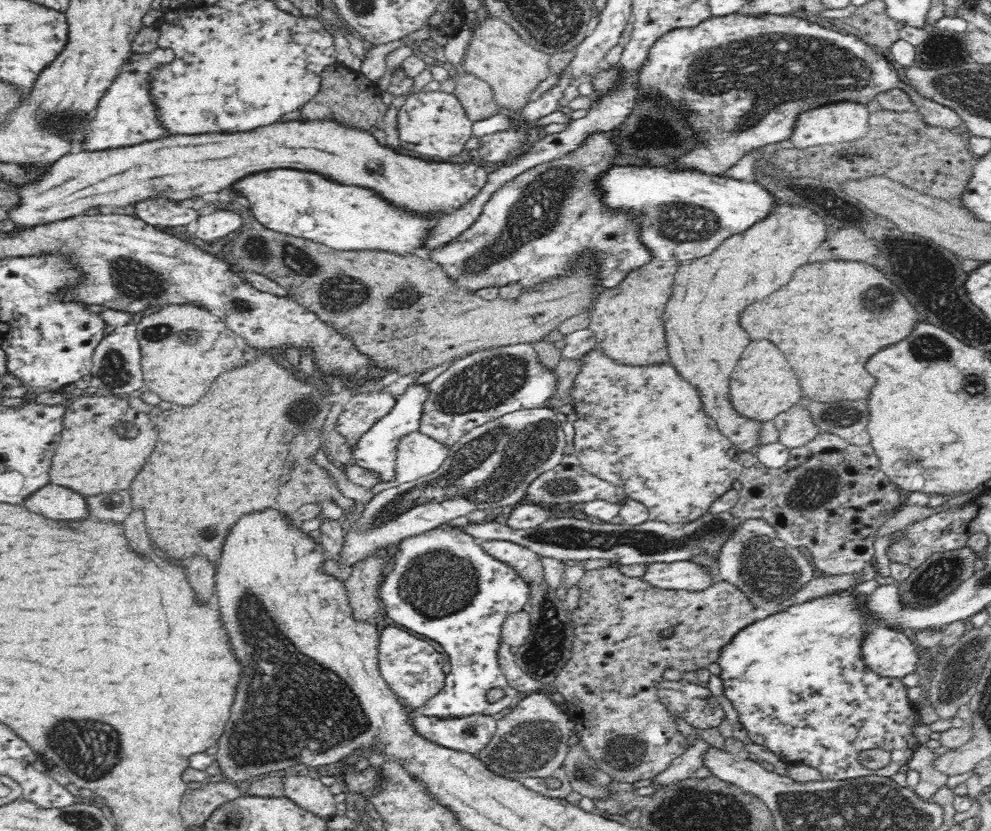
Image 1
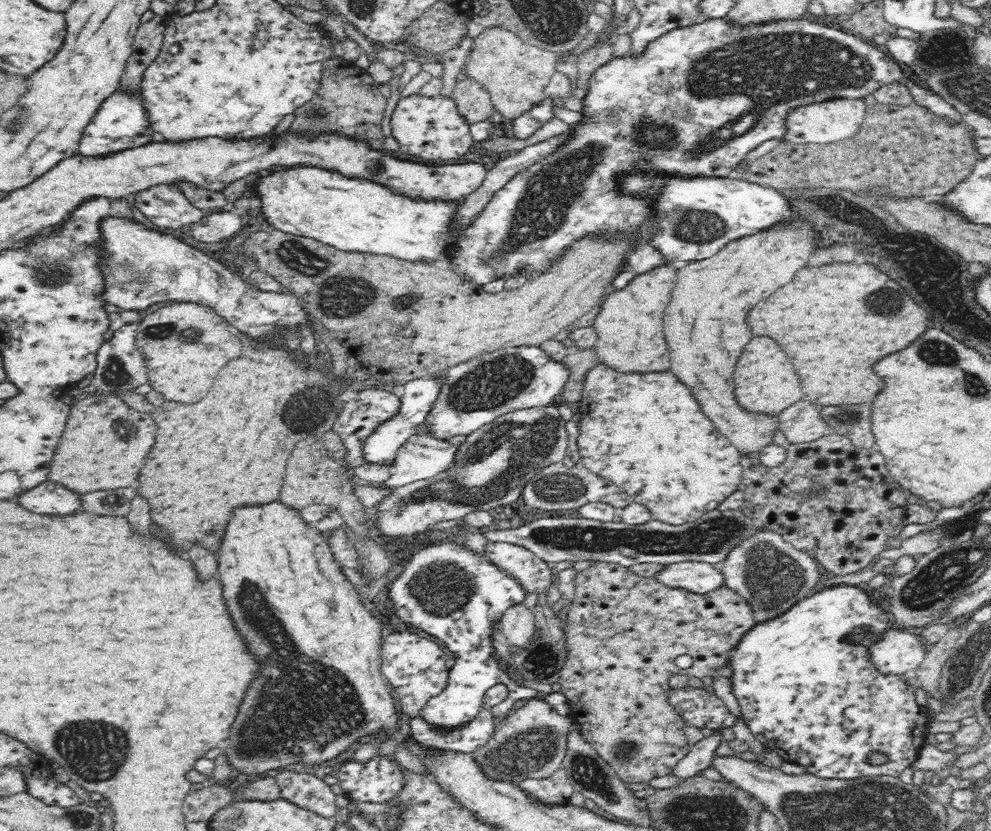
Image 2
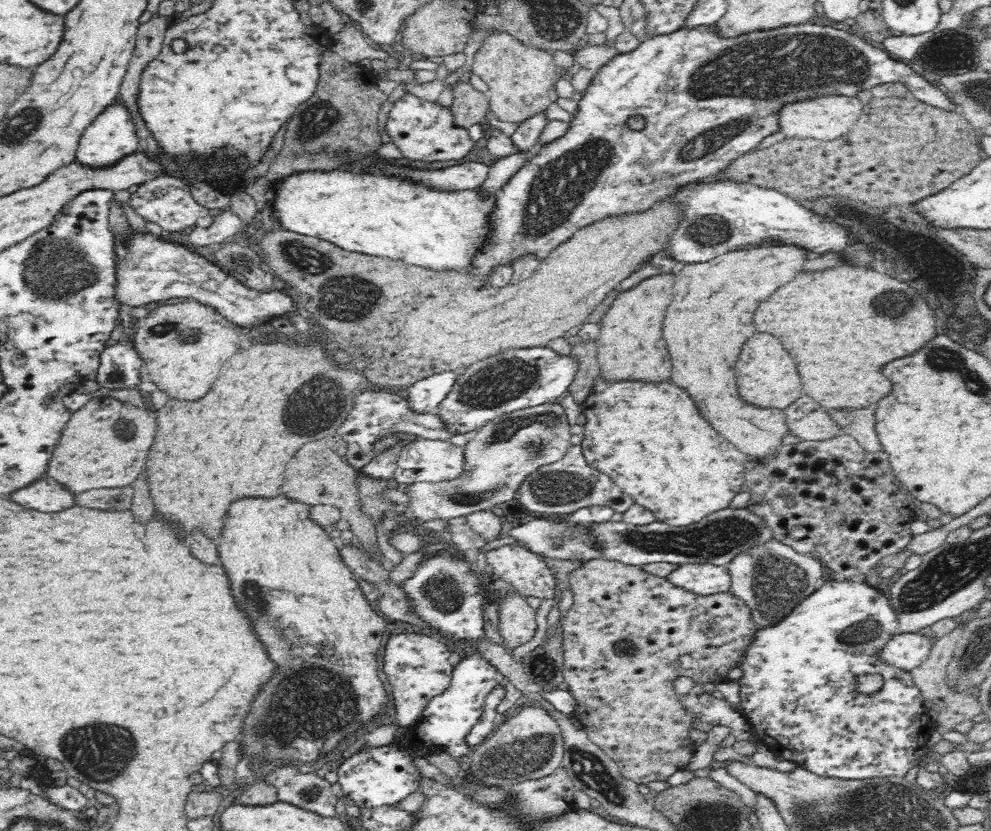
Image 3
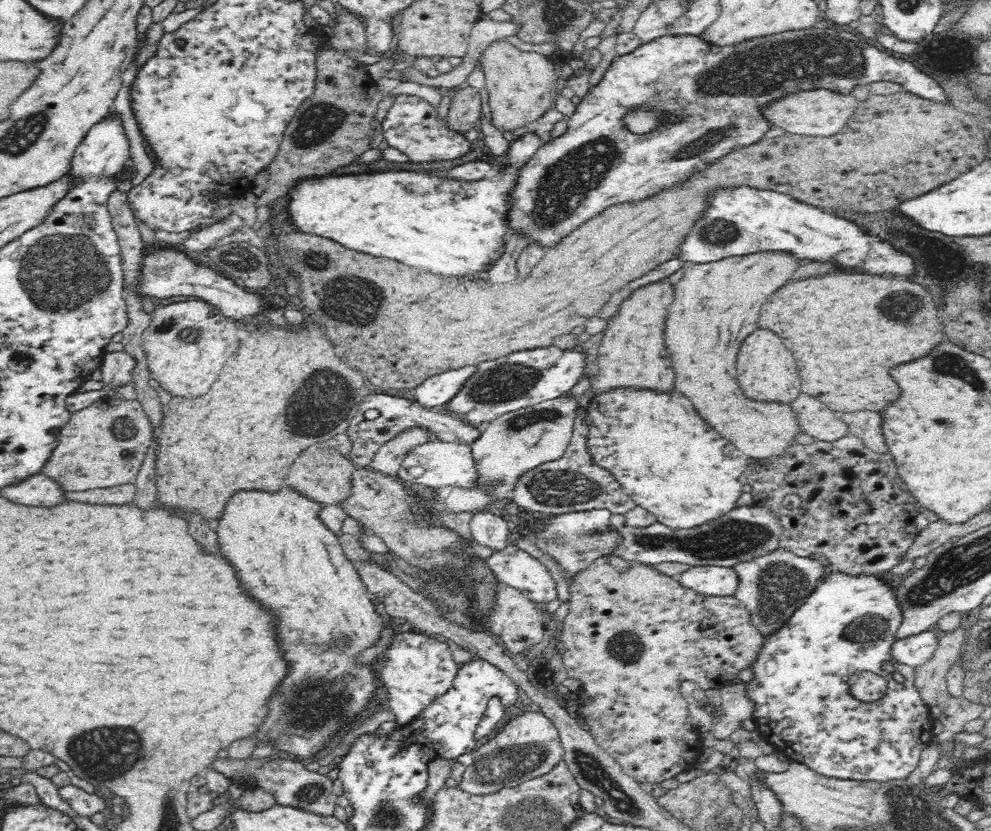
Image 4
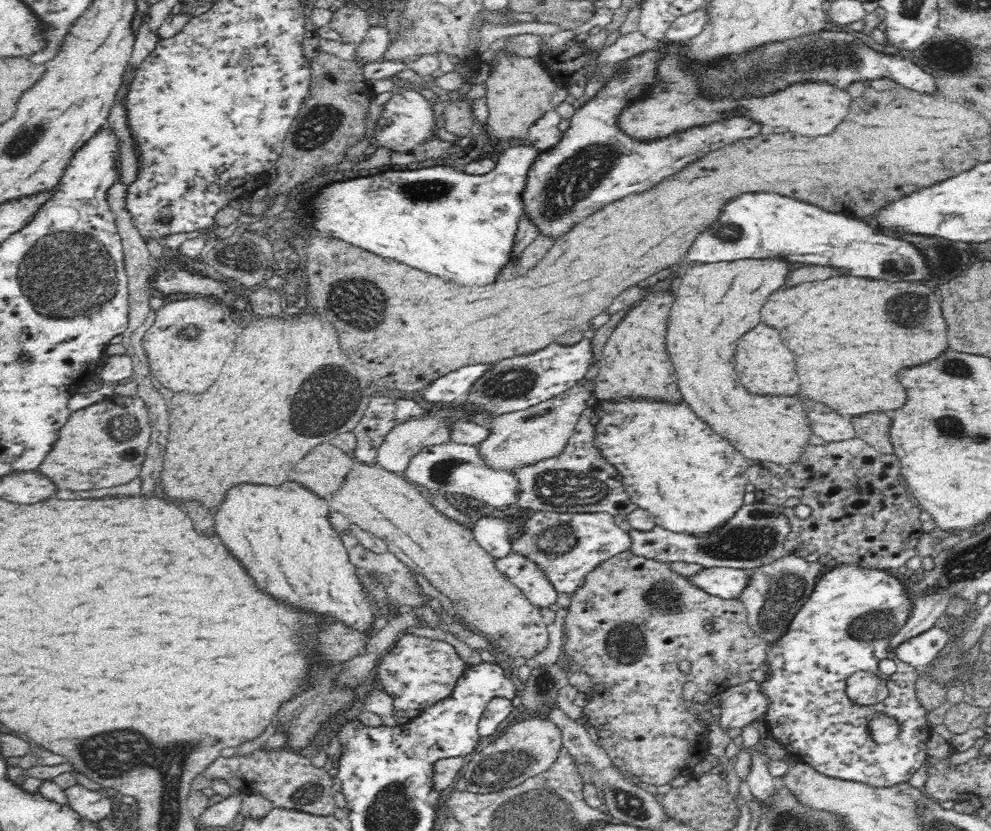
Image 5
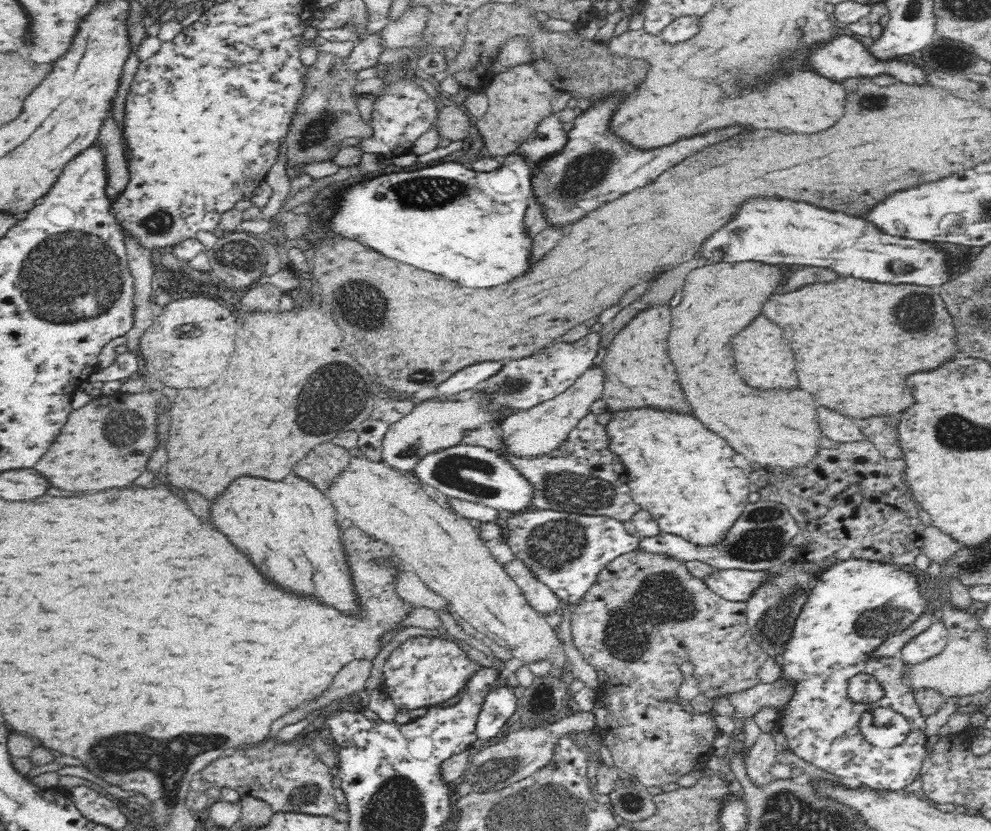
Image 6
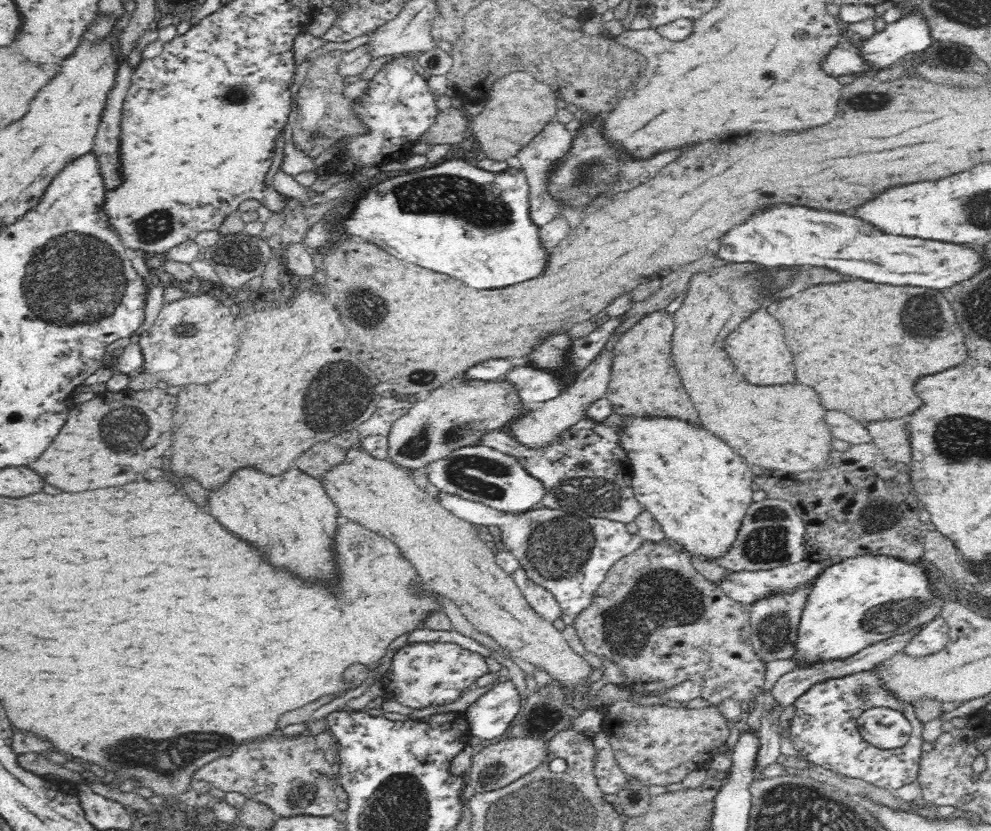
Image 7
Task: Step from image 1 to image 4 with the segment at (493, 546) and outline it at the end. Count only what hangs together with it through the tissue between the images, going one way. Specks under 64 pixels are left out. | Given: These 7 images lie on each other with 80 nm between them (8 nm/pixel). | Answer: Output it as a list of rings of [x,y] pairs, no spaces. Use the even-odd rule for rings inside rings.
[[[510,545],[486,560],[498,580],[522,591],[534,604],[556,600],[556,583],[547,568],[526,551]]]

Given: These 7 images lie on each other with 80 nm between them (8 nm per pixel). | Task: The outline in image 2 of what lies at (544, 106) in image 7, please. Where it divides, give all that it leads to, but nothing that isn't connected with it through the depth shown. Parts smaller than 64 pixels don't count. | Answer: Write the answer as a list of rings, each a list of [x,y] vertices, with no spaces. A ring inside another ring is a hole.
[[[494,26],[485,29],[474,38],[474,44],[464,66],[463,74],[480,82],[487,89],[493,110],[496,110],[502,118],[516,120],[516,118],[520,118],[520,116],[531,111],[538,104],[542,104],[548,100],[549,96],[544,93],[544,90],[546,90],[546,86],[550,84],[550,80],[556,72],[556,60],[558,57],[558,53],[545,51],[534,45],[530,45],[522,41],[517,34],[500,26]]]

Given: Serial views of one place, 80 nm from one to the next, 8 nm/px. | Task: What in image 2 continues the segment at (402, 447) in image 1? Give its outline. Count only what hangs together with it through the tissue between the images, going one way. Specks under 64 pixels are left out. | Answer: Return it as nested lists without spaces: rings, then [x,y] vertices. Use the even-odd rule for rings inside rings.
[[[414,434],[395,454],[393,472],[380,486],[390,490],[410,483],[433,480],[439,475],[447,474],[456,466],[456,452],[458,447],[450,444],[446,439],[439,439],[431,435]]]

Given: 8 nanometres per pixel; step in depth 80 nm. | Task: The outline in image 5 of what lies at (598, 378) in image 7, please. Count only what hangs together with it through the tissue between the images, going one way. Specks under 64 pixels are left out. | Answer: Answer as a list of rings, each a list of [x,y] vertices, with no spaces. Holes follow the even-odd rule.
[[[584,378],[577,380],[572,388],[561,392],[557,397],[545,400],[526,410],[518,410],[489,419],[490,438],[478,446],[484,461],[492,467],[513,470],[520,465],[529,465],[548,457],[556,456],[568,442],[588,400],[596,392],[596,382]]]

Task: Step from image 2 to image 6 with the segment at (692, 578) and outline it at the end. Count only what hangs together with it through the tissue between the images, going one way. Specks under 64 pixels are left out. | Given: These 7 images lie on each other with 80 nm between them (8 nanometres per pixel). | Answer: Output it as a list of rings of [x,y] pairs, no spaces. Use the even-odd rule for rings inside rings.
[[[738,569],[719,570],[707,578],[708,587],[718,595],[732,602],[746,603],[752,592],[762,586],[769,586],[772,579],[780,576],[780,571],[742,571]]]

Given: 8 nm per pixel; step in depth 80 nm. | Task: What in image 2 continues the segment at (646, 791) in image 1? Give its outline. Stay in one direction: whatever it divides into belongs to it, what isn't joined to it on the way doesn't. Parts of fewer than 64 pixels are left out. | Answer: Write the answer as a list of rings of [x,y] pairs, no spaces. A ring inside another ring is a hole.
[[[716,729],[714,734],[704,737],[699,743],[691,746],[688,755],[678,764],[671,773],[679,780],[688,777],[695,777],[705,768],[712,767],[713,759],[716,756],[716,748],[724,744],[722,730]]]

